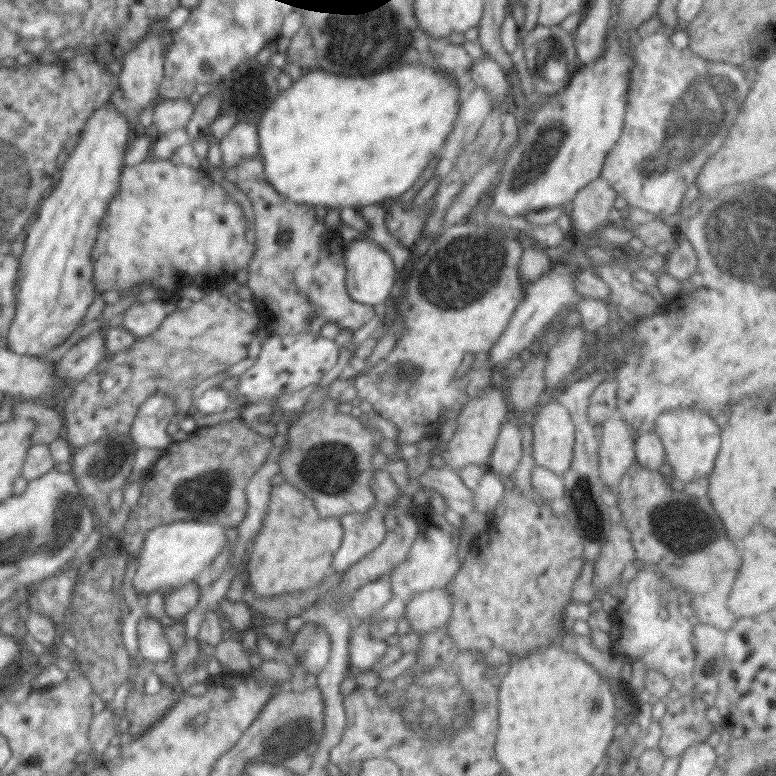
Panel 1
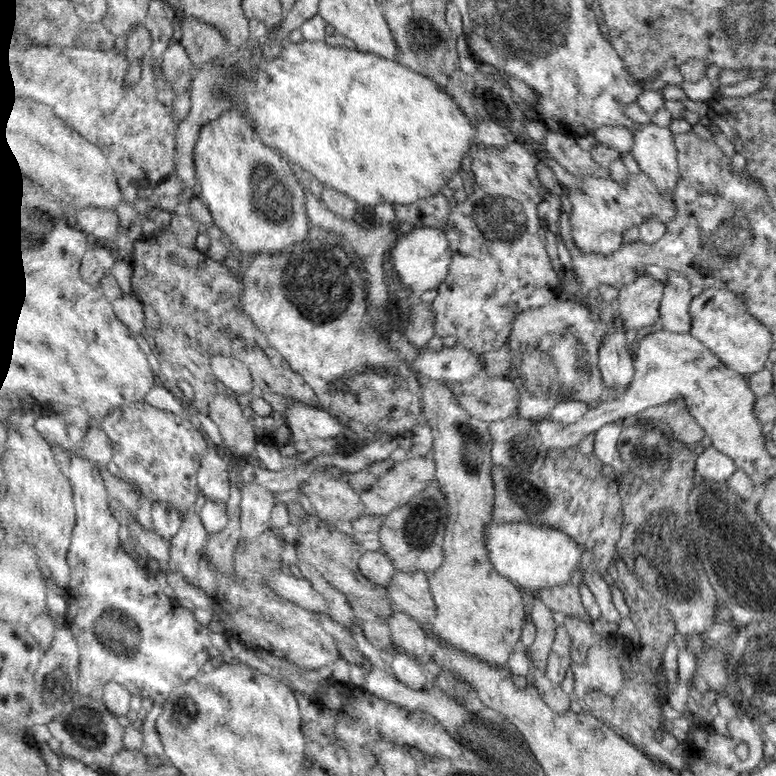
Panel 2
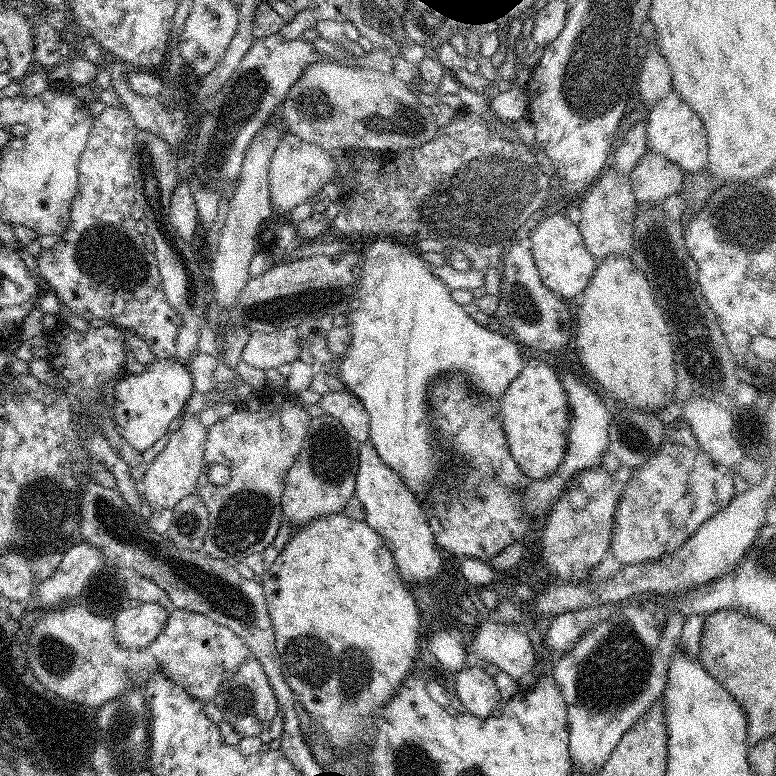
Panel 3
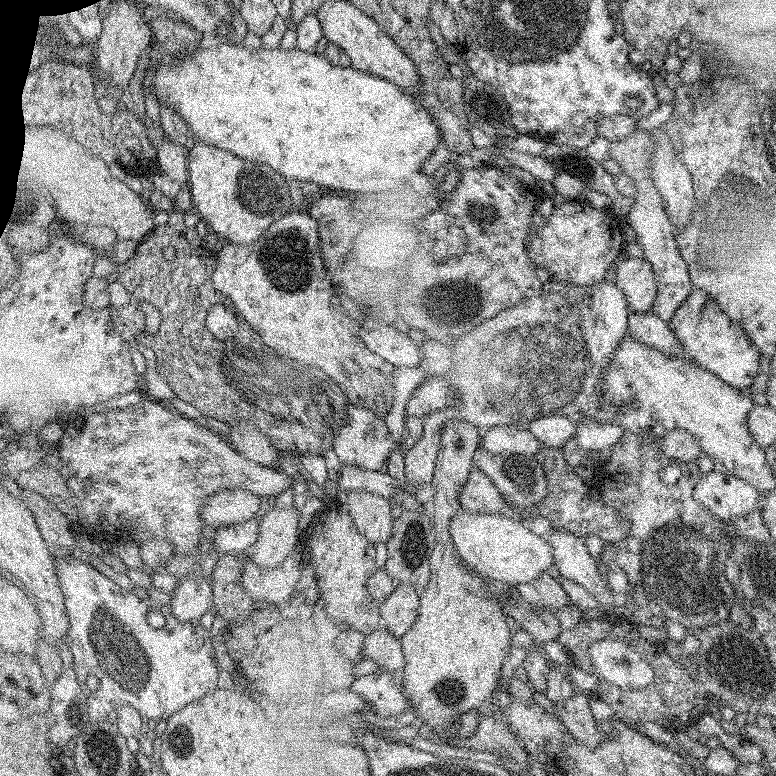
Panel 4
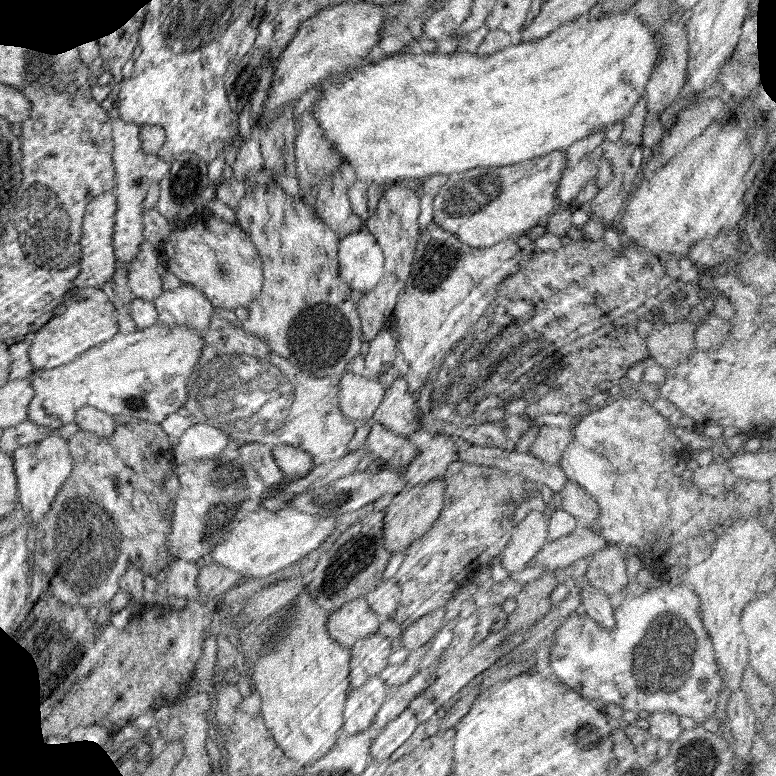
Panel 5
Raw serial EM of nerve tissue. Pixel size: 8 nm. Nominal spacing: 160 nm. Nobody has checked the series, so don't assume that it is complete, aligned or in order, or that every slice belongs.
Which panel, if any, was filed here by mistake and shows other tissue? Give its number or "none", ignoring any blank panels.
3

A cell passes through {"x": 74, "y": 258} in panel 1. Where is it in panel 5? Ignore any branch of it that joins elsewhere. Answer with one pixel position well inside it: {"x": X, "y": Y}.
{"x": 66, "y": 334}

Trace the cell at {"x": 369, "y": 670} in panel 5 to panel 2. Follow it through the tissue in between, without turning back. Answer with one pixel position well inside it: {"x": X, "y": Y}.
{"x": 409, "y": 635}

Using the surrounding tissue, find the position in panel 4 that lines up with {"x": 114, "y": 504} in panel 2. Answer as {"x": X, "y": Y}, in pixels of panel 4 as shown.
{"x": 71, "y": 512}

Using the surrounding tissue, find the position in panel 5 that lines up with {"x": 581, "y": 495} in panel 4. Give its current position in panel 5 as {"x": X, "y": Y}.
{"x": 168, "y": 481}

